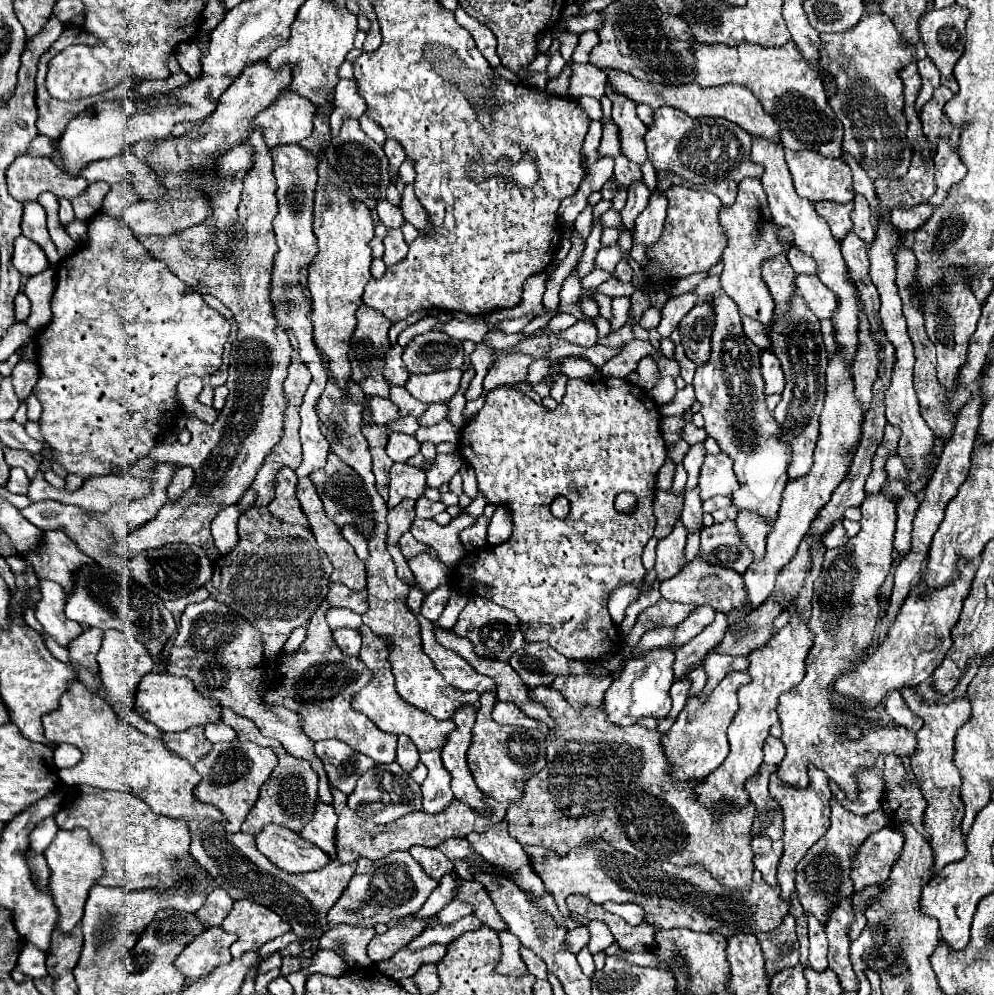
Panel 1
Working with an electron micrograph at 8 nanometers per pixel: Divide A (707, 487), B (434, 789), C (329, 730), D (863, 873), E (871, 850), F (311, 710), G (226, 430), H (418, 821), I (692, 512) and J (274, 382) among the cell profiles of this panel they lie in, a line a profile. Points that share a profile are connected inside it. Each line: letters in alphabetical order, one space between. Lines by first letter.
A
B
C F
D E
G J
H
I

